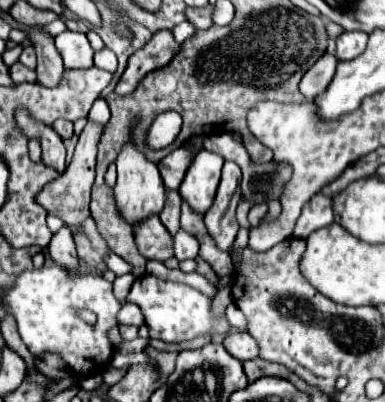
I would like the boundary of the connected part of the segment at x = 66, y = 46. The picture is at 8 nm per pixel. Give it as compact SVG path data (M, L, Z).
M63 32L55 38L55 46L65 62L65 68L91 68L93 48L83 32Z

